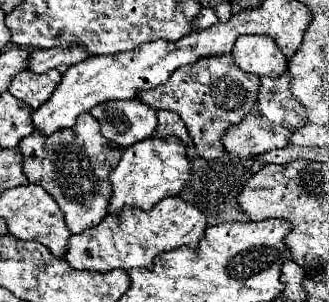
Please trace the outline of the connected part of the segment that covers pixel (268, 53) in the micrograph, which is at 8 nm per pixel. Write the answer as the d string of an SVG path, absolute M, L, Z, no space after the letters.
M239 35L231 51L235 63L259 77L281 75L287 69L287 59L273 39L265 35Z

